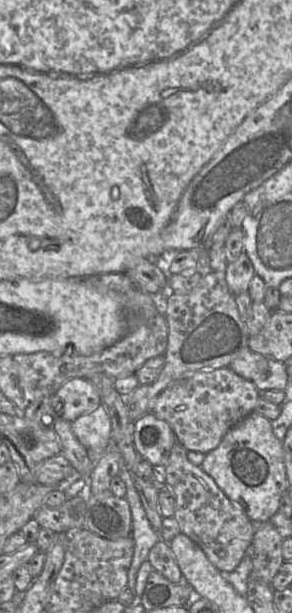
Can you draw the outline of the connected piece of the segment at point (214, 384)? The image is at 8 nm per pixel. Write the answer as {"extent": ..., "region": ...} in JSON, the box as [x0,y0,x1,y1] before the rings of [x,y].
{"extent":[151,367,259,454],"region":[[[229,367],[193,372],[164,390],[154,401],[151,412],[169,424],[187,451],[203,454],[214,450],[227,432],[252,413],[259,398],[253,382],[239,376]]]}

